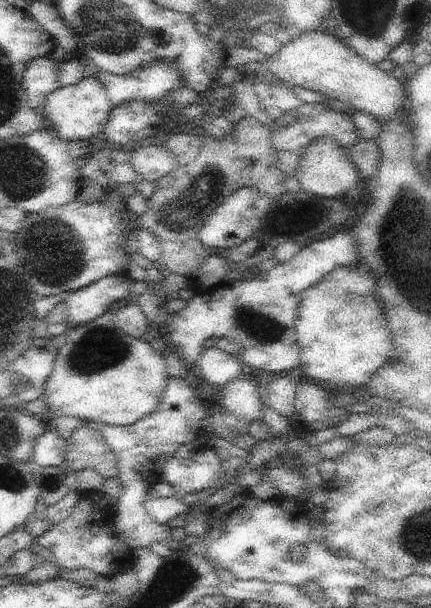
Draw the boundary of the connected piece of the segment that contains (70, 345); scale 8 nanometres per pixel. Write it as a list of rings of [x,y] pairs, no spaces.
[[[110,310],[100,318],[74,326],[68,334],[68,342],[59,348],[53,371],[48,377],[40,399],[40,409],[54,416],[73,416],[94,423],[128,426],[152,414],[168,386],[168,364],[148,344],[148,338],[136,340],[114,325],[114,311]]]

